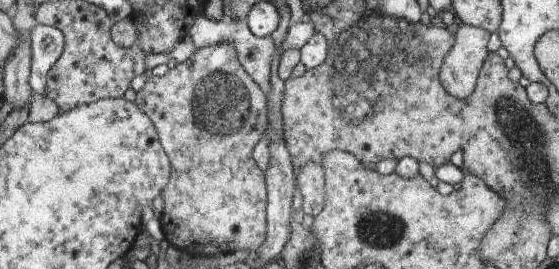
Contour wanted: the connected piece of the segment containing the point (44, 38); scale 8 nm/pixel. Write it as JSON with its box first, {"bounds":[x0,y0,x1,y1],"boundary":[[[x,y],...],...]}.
{"bounds":[31,24,66,95],"boundary":[[[38,24],[31,33],[33,64],[31,86],[36,95],[45,95],[49,71],[66,54],[65,33],[57,27]]]}

